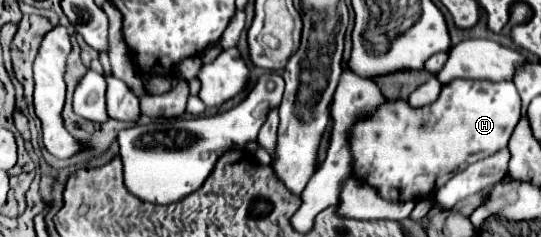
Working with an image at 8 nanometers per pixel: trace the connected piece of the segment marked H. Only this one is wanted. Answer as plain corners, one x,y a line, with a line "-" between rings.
454,79
444,85
440,97
424,107
412,107
404,99
384,101
376,115
360,119
352,127
352,171
358,181
374,187
388,201
420,201
432,197
448,179
468,165
486,159
508,145
512,129
522,113
522,101
512,81
474,81

